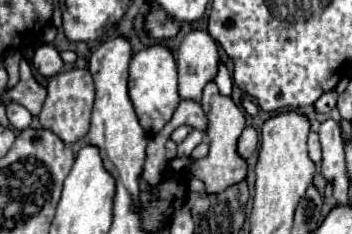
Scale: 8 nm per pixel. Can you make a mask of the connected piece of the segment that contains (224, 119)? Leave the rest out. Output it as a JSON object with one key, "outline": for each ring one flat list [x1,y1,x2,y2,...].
{"outline":[[209,82,205,86,203,98,201,98,201,108,203,108,205,116,207,116,205,134,209,138,209,154,205,158,193,162,191,172,193,172,195,178,199,178,205,184,207,194,217,194,217,192,223,192,225,188,233,186,235,182,243,180,245,174,247,174,247,164,237,154,237,138,241,136,247,122,245,122,243,110,229,96,221,96,215,82]]}

